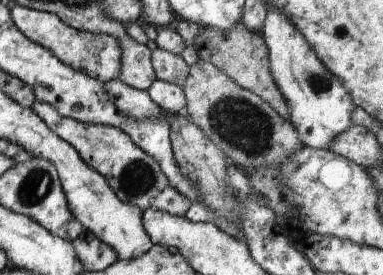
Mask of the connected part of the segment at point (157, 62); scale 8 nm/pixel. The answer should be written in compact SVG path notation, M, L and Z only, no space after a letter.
M159 48L152 52L152 65L157 79L179 85L181 88L190 73L190 66L185 63L181 55Z

